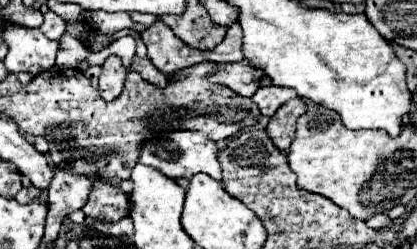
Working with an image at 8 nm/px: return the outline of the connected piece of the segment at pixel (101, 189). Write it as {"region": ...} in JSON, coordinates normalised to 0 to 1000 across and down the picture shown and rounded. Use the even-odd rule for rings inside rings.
{"region":[[[237,719],[223,735],[199,855],[247,896],[285,896],[295,871],[309,863],[309,783],[295,775],[285,751]]]}

